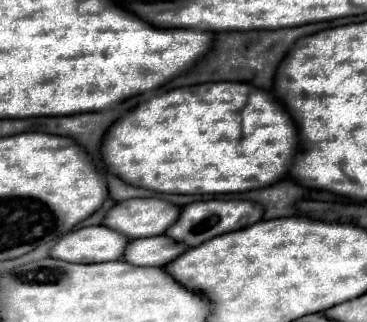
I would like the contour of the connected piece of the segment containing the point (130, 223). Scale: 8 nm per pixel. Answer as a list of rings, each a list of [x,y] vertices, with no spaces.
[[[132,198],[118,202],[108,210],[102,224],[126,238],[160,236],[176,222],[180,208],[160,198]]]

